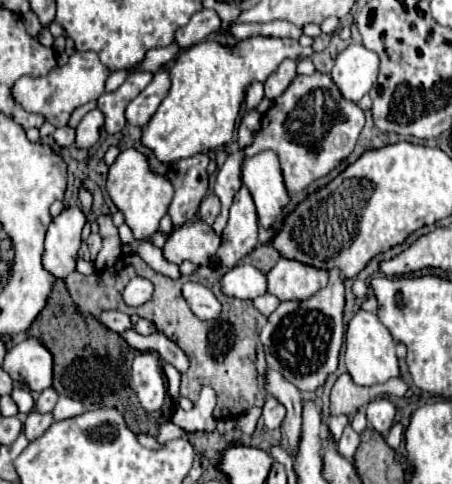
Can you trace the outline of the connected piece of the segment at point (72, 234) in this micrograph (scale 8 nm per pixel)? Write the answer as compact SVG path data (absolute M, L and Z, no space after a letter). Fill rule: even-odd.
M67 207L55 217L45 235L43 267L55 277L65 279L75 269L75 257L81 247L81 229L85 215L77 207Z

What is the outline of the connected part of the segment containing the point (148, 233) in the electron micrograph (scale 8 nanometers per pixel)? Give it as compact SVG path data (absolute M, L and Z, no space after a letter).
M125 149L117 157L117 161L109 167L107 177L107 193L115 207L123 213L125 223L131 227L135 239L151 239L159 227L161 217L167 213L167 207L173 199L173 185L161 177L155 175L149 169L149 163L145 155L141 155L135 149Z

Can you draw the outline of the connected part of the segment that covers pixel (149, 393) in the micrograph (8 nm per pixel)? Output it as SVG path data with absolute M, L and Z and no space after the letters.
M141 353L135 357L131 366L131 386L148 413L161 409L167 389L155 353Z

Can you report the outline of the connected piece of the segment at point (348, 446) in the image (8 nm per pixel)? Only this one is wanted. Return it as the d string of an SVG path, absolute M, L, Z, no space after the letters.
M347 425L345 431L343 431L343 435L341 435L341 439L339 439L339 443L337 443L339 455L343 455L345 459L351 461L353 455L355 455L355 451L357 451L357 447L359 447L359 441L361 441L359 433L355 433L355 431L351 429L351 425Z

